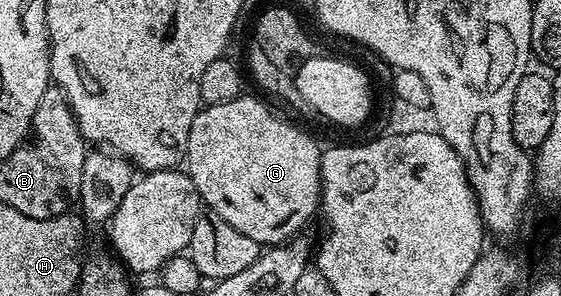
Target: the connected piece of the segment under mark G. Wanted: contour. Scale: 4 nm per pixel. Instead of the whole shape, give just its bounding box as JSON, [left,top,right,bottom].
[185,94,321,246]

